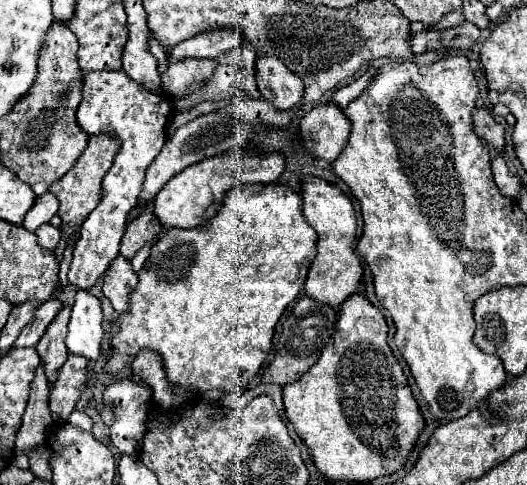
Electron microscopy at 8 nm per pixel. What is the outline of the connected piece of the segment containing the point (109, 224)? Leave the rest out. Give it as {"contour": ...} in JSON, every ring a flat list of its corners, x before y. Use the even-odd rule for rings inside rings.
{"contour":[[123,70,119,72,89,72,83,78,83,100,77,108,79,128,87,134,109,134,121,140,121,150,113,160,111,170,103,178,103,198,99,206,89,214,81,228,81,236,73,250,73,262,69,268,69,282,89,290,99,276,107,270,111,260,119,256,119,242,127,226,127,214,137,204,145,170,157,158,167,140,165,124,173,114,171,98,165,94,153,94,131,82]]}

